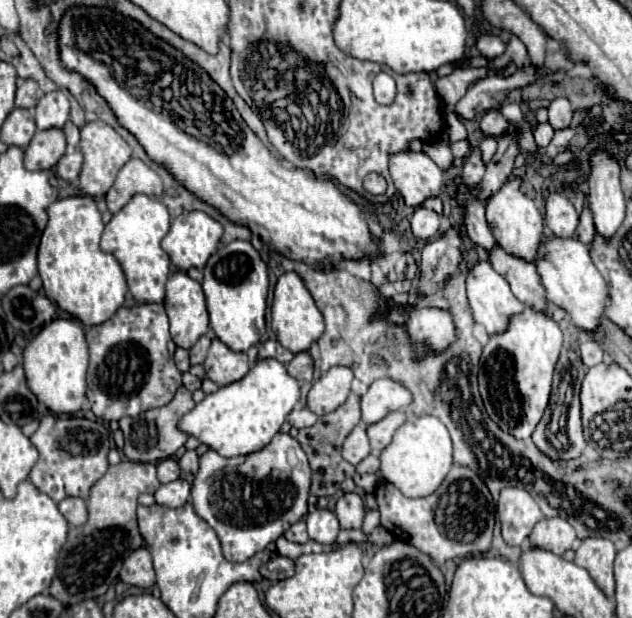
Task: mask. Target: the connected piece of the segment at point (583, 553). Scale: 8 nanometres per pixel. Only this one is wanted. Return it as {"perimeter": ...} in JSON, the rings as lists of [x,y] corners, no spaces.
{"perimeter":[[[586,537],[582,545],[576,549],[576,557],[574,557],[574,563],[588,569],[594,583],[610,599],[614,597],[614,573],[612,573],[614,557],[616,557],[616,549],[612,541],[600,537]]]}

